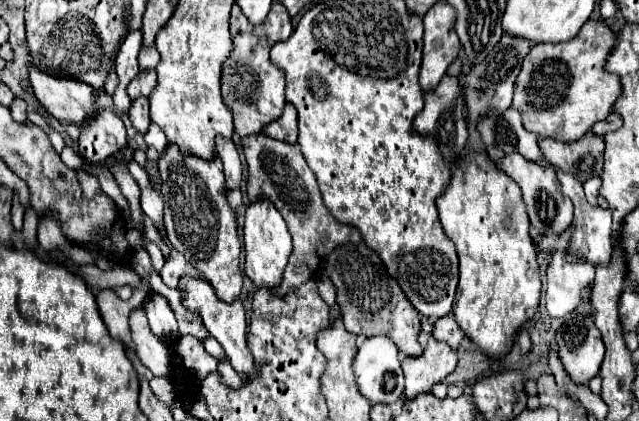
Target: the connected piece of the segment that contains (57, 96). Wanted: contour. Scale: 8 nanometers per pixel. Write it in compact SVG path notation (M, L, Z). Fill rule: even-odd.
M32 63L28 65L28 79L36 99L60 123L80 125L98 109L94 103L94 89L82 81L52 77Z

